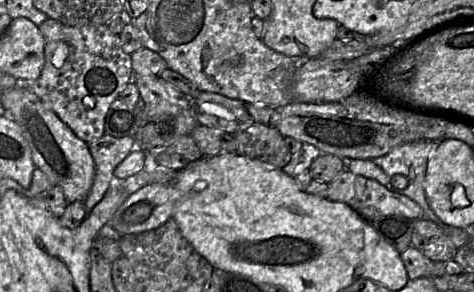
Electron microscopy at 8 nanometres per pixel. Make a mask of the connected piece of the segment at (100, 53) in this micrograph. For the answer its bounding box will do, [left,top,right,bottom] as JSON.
[28,18,134,144]

